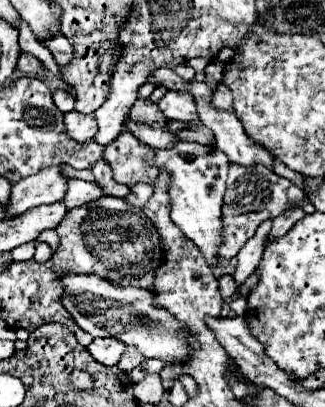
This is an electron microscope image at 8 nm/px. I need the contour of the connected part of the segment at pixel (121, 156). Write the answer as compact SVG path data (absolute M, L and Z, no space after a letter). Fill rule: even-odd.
M129 130L121 132L117 140L105 148L103 158L113 170L113 180L127 188L139 182L153 184L159 174L159 170L151 164L149 146L141 144Z

